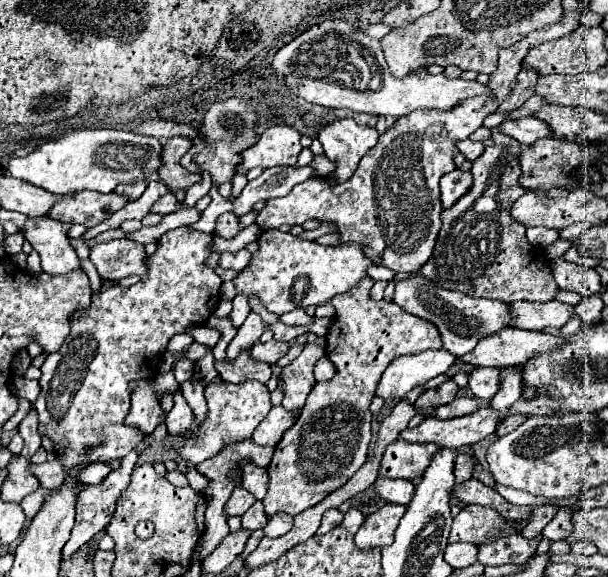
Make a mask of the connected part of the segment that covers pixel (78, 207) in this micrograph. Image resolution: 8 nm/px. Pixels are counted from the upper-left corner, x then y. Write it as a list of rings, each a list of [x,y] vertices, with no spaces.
[[[80,191],[74,195],[66,195],[60,203],[56,203],[48,215],[60,221],[80,223],[84,227],[94,227],[100,221],[108,219],[112,213],[126,205],[124,195],[118,193],[98,193],[98,191]]]

